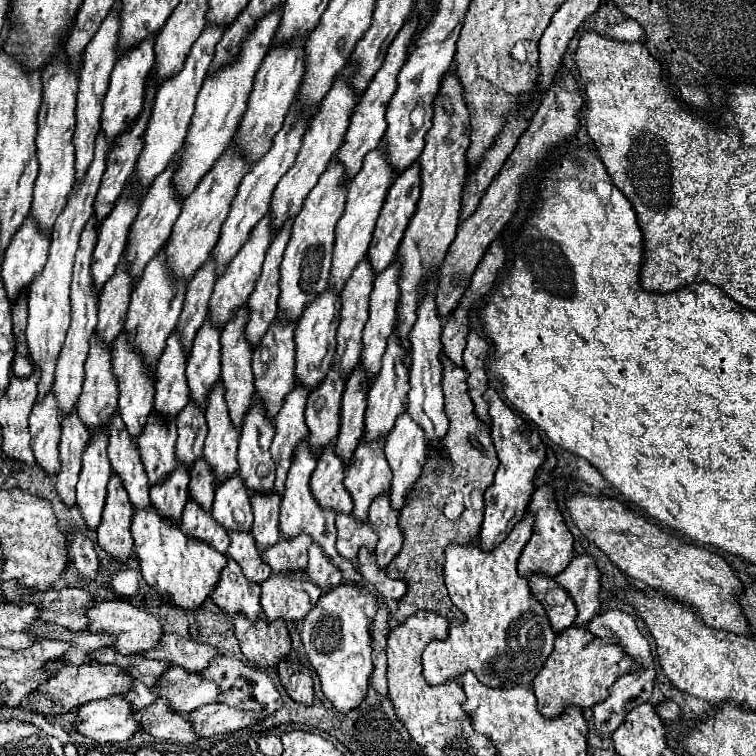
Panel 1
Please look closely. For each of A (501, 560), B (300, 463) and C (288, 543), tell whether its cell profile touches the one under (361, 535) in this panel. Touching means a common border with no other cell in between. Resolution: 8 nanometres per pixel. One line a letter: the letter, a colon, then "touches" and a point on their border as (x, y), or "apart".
A: apart
B: touches (335, 542)
C: apart

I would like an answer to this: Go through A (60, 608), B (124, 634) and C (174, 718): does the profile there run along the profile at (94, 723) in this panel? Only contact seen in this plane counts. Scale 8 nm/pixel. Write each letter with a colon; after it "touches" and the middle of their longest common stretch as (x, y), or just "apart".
A: apart
B: apart
C: touches (138, 719)

